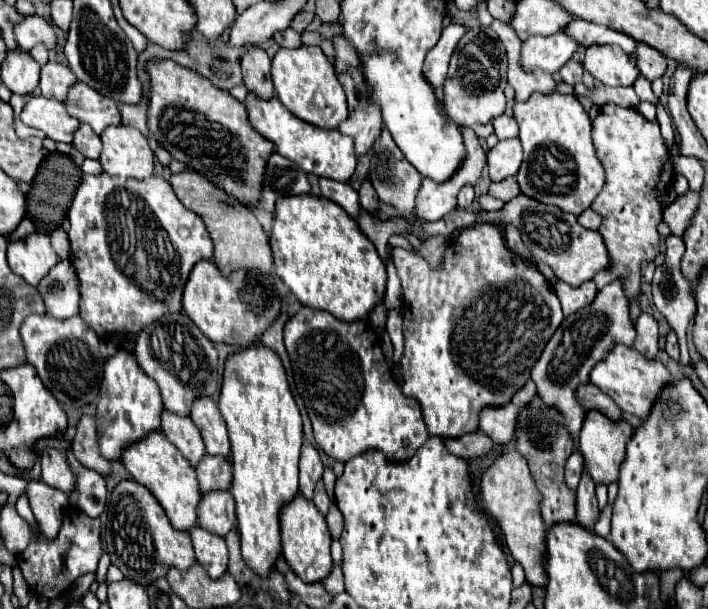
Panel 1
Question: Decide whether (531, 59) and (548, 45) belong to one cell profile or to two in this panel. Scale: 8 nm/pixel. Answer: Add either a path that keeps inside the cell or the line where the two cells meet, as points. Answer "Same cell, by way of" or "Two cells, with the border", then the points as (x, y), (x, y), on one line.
Same cell, by way of (538, 49)

